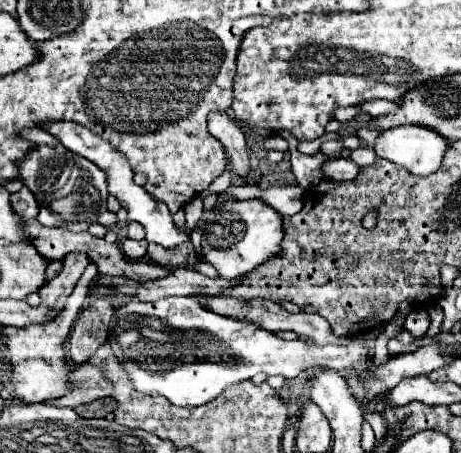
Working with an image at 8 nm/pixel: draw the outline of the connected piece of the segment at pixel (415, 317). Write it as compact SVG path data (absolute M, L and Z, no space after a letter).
M422 312L422 314L410 314L410 316L406 318L406 322L404 322L404 328L406 328L412 336L422 336L422 334L426 334L428 326L430 326L430 318L428 318L426 312Z

